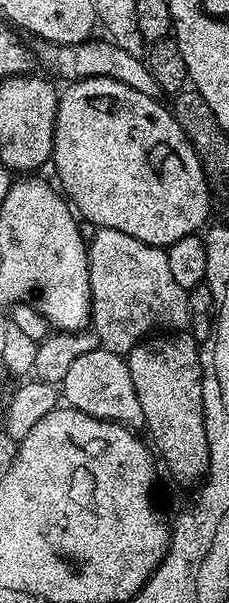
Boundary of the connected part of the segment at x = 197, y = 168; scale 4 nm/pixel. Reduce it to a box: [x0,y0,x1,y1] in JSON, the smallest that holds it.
[51,78,211,248]

